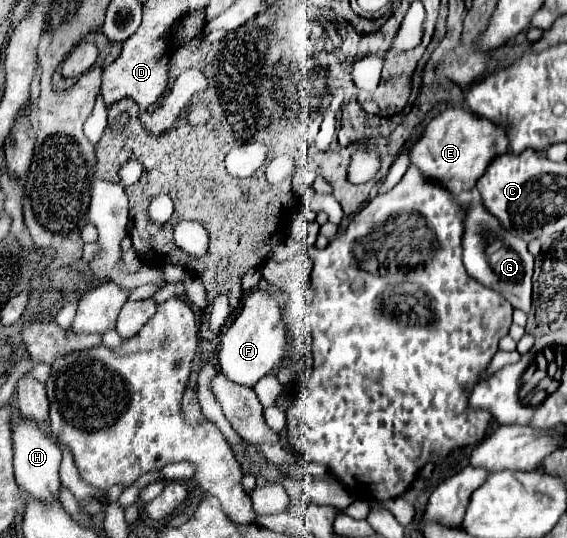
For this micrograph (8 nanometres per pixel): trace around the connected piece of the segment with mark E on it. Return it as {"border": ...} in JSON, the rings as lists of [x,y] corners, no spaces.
{"border":[[[450,107],[436,115],[424,129],[422,137],[410,145],[408,159],[426,181],[432,181],[458,199],[460,191],[468,191],[476,185],[484,167],[500,155],[508,151],[508,137],[506,131],[484,117],[476,117],[462,107]]]}

